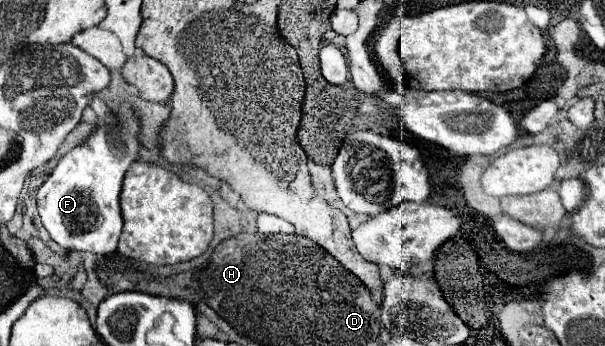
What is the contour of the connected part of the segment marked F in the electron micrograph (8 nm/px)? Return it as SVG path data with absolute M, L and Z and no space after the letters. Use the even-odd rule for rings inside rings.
M126 100L114 116L114 122L98 126L82 144L62 156L38 190L42 224L50 236L64 240L66 250L86 250L100 256L116 252L124 224L120 214L120 192L124 174L128 172L128 168L124 168L124 160L128 160L128 124L120 124L120 118L128 120L128 116L136 116L136 110Z

